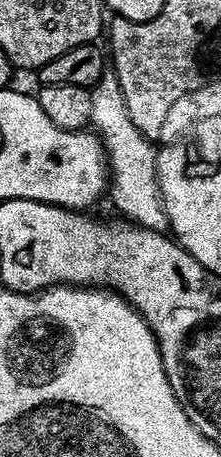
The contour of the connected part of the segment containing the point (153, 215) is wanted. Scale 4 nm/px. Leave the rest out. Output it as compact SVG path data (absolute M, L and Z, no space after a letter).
M111 66L105 67L99 82L92 89L93 115L92 127L101 141L109 159L111 181L109 199L130 223L153 232L165 232L169 227L165 207L162 204L161 191L158 186L157 153L153 148L154 141L144 136L131 122L131 114L127 114L127 102L123 98L123 86L119 86L119 78Z

